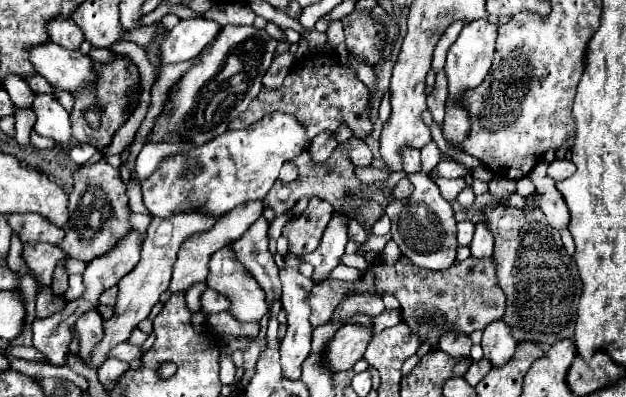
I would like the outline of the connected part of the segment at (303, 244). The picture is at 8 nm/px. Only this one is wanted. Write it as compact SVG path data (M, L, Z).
M317 197L309 199L309 205L301 213L301 217L289 221L283 227L283 235L289 241L289 253L303 255L315 251L321 243L321 235L329 219L331 219L331 203Z

